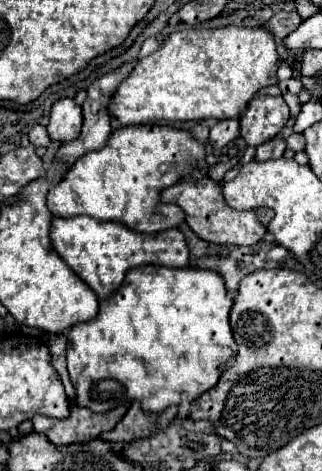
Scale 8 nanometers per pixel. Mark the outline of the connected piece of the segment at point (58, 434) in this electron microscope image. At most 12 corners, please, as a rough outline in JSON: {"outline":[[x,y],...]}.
{"outline":[[126,407],[70,417],[36,415],[34,431],[54,445],[88,443],[116,427]]}

